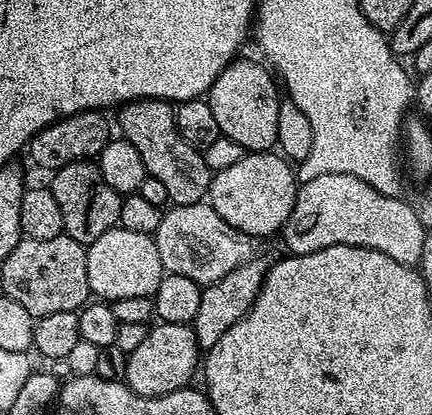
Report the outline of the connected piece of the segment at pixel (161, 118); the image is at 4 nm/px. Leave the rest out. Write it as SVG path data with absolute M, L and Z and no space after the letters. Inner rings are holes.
M131 100L127 104L120 105L116 113L117 124L121 127L120 135L139 150L143 157L143 166L146 173L155 178L166 188L170 201L173 204L200 204L208 197L209 184L213 181L213 173L210 172L204 155L198 149L192 148L185 142L179 130L175 126L174 105L167 100Z

